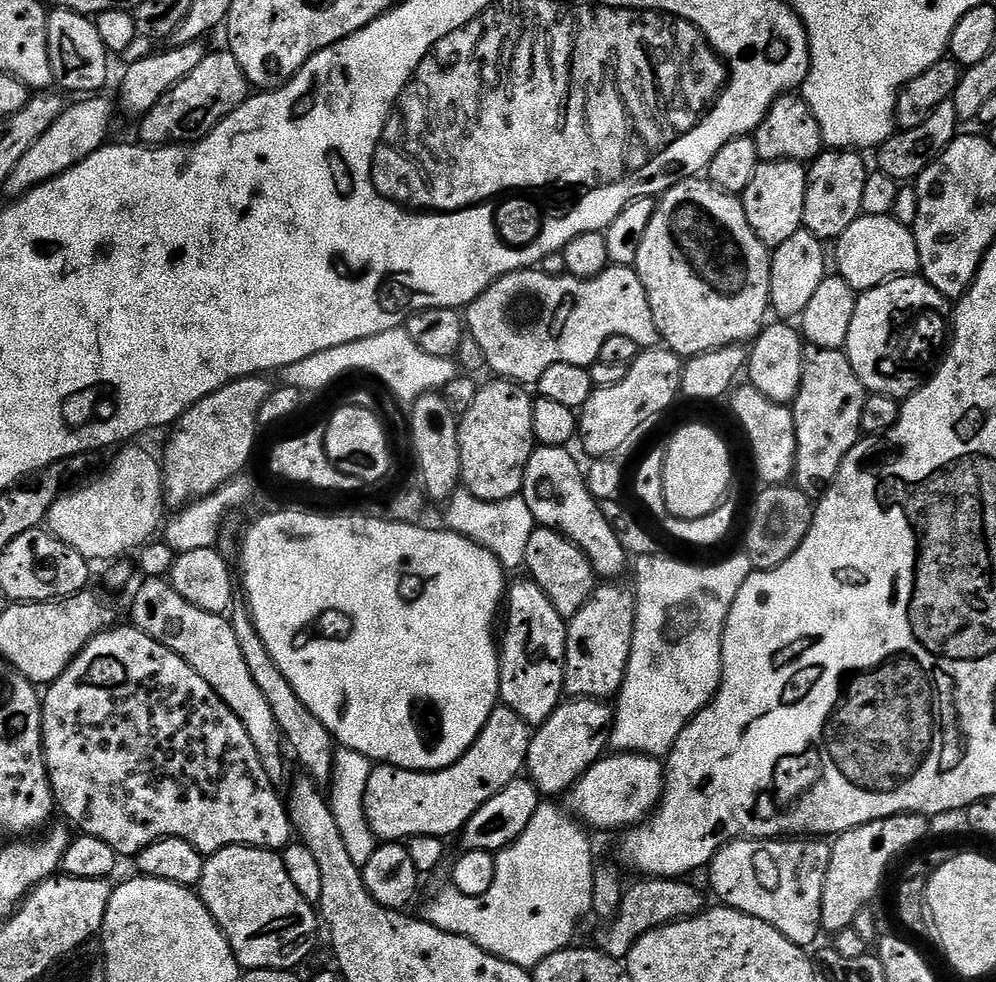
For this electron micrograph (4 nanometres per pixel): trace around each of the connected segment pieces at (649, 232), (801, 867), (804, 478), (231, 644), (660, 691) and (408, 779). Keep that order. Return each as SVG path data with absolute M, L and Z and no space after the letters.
M707 178L683 180L666 190L664 195L656 200L656 209L646 226L646 234L642 234L642 246L638 246L638 258L634 265L638 278L642 278L642 286L646 286L646 298L650 298L650 311L654 314L654 326L658 326L660 339L666 347L681 358L701 356L707 352L716 352L719 348L728 348L731 344L747 345L756 339L761 328L765 327L770 316L770 266L772 253L763 242L750 230L750 222L746 218L743 199L731 192L723 192L714 186Z
M741 838L732 840L708 865L706 875L712 883L712 892L725 908L733 908L742 914L750 914L778 930L790 942L805 950L822 936L820 911L822 910L822 886L826 886L826 870L830 866L832 845L820 838L773 838L758 840Z
M808 344L802 362L802 386L790 405L796 431L796 457L794 458L794 487L818 502L836 481L838 470L850 450L862 438L862 406L869 393L864 383L854 374L847 352L839 348L819 348Z
M148 578L136 592L132 600L131 623L140 632L144 632L154 642L174 650L211 688L219 694L222 702L234 710L234 714L246 726L246 734L250 734L250 742L254 742L254 750L258 750L258 758L262 758L262 766L273 782L288 772L288 764L284 761L286 745L284 735L278 730L278 722L274 722L274 714L262 690L254 683L254 677L242 659L242 649L238 647L238 637L232 629L231 619L227 615L210 614L206 610L198 610L191 602L186 602L178 590L164 578Z
M657 554L655 556L638 556L634 560L634 568L636 564L636 584L634 583L634 591L636 594L636 621L634 622L634 638L632 639L632 649L630 650L630 662L628 663L628 669L624 675L624 681L620 687L618 695L614 700L614 711L616 713L616 721L612 727L612 739L610 741L611 747L615 749L616 752L639 752L642 756L654 756L657 758L667 757L668 753L671 752L674 742L678 738L678 734L682 734L682 730L689 724L700 711L712 701L712 697L715 696L716 691L720 688L720 679L722 678L722 638L724 637L724 627L726 626L726 618L728 617L728 611L730 606L734 602L734 598L738 598L738 590L742 590L742 582L746 582L746 578L754 570L750 558L743 554L737 554L737 556L732 556L729 560L724 560L721 564L712 564L709 568L699 568L696 564L683 564L680 560L671 560L668 556L663 556L663 554Z
M497 706L490 714L480 737L450 766L440 772L415 772L399 768L393 764L376 764L370 774L370 782L366 782L366 822L370 830L380 842L407 842L413 836L455 837L461 828L470 822L470 818L494 794L498 794L509 782L517 779L525 771L528 763L528 751L532 741L533 729L514 710Z

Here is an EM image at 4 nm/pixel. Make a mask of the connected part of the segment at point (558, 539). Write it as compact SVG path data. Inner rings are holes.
M538 526L534 534L530 534L524 568L530 579L540 587L542 594L550 598L554 610L558 610L558 614L566 622L571 620L574 614L578 614L582 606L586 606L593 590L598 587L596 571L592 569L592 563L586 558L584 551L552 528Z

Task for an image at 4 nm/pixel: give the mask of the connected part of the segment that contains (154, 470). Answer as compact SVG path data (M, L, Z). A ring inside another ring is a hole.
M136 446L121 447L112 465L93 484L88 482L72 490L76 492L65 491L48 511L47 531L78 550L89 562L115 562L127 557L149 543L156 531L161 531L166 513L161 461L132 447Z

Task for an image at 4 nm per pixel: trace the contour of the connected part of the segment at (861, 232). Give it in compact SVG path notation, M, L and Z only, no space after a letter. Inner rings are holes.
M861 214L854 222L850 222L846 234L842 234L834 241L836 248L836 260L834 256L834 268L842 279L849 284L857 294L869 292L871 288L877 288L895 276L910 276L920 272L920 259L918 258L918 246L909 225L898 222L895 216L866 216Z

